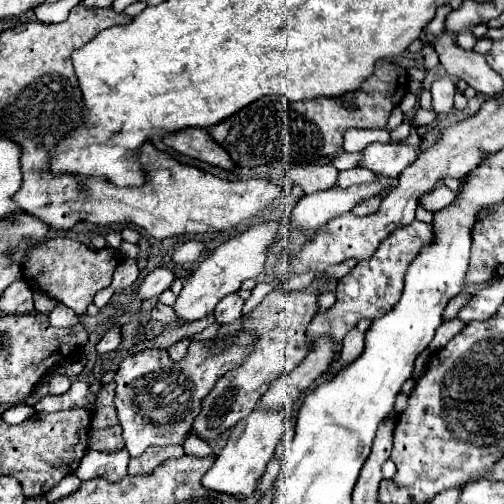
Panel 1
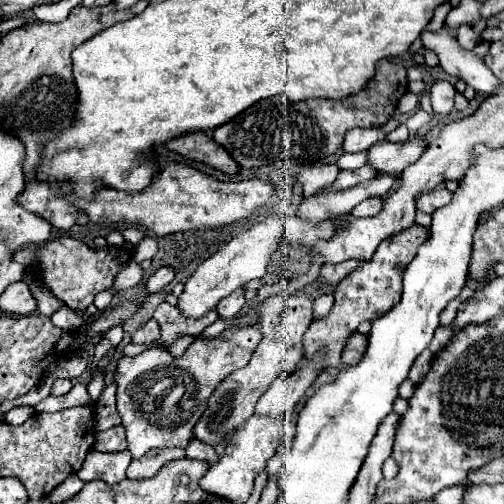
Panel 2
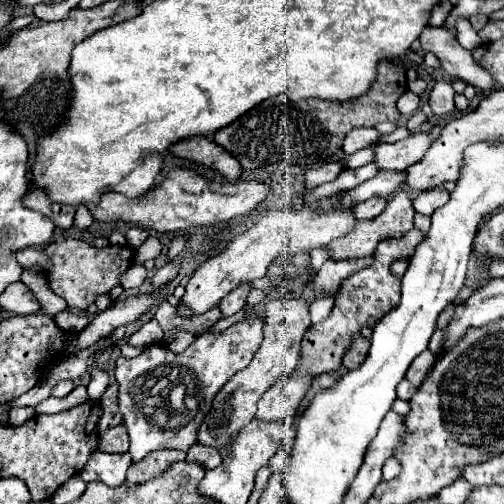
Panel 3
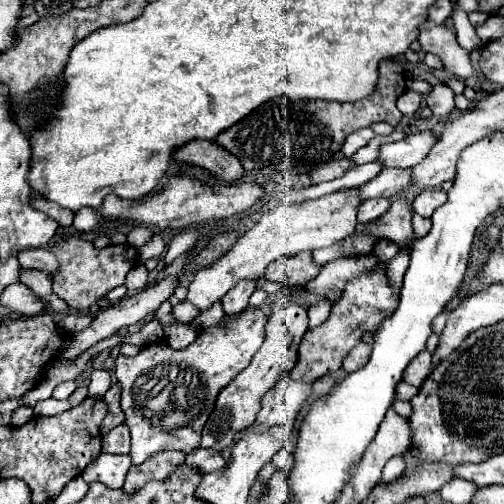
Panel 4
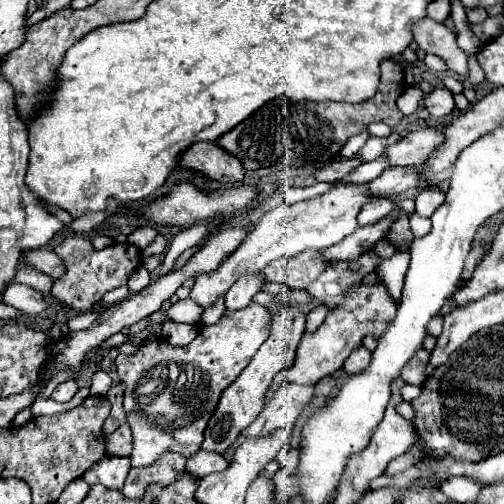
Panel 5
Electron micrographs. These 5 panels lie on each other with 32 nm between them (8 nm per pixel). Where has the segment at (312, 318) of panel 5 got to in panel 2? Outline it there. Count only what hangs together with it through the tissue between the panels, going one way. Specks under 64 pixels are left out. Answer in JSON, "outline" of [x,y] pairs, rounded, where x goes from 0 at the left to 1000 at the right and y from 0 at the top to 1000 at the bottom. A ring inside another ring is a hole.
{"outline":[[[639,583],[639,587],[631,587],[631,591],[623,595],[623,619],[619,619],[623,635],[635,635],[635,627],[647,627],[647,623],[655,619],[659,603],[663,603],[663,587],[659,587],[659,583]]]}

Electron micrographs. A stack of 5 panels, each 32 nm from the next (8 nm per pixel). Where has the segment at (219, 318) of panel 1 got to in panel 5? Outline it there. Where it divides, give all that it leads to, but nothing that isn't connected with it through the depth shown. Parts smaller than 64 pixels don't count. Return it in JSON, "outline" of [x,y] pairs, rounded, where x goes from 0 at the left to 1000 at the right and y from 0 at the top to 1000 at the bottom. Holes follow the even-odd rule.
{"outline":[[[480,548],[468,556],[468,563],[448,583],[448,611],[452,615],[476,615],[488,611],[500,591],[524,575],[524,552],[516,548]]]}

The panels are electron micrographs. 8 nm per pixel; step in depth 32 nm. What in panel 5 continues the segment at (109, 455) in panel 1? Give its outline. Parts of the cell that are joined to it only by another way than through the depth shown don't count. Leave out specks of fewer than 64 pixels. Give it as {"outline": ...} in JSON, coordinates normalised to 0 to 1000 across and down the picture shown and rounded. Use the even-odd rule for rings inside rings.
{"outline":[[[206,909],[198,913],[187,929],[179,929],[167,940],[167,952],[183,964],[183,960],[202,960],[218,972],[242,972],[246,952],[254,944],[258,933],[258,909]]]}

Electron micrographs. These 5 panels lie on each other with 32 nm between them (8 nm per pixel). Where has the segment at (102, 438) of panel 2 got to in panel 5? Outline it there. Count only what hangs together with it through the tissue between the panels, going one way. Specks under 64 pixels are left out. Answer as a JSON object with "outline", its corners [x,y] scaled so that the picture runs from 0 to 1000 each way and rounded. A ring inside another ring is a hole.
{"outline":[[[242,845],[226,861],[210,865],[210,893],[222,905],[258,905],[262,897],[262,853],[258,845]]]}

